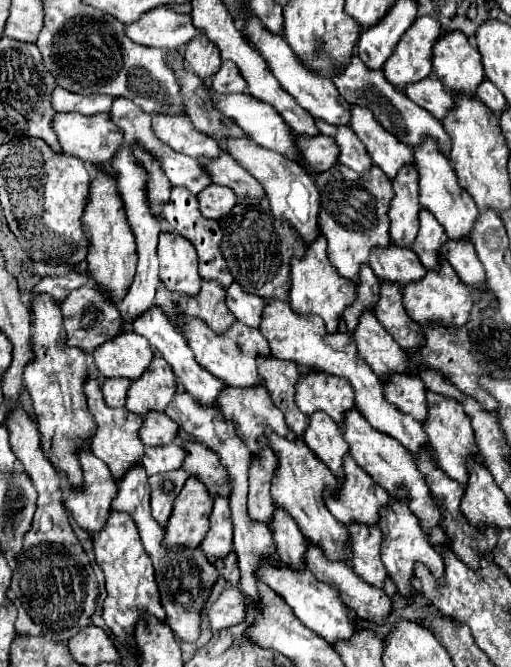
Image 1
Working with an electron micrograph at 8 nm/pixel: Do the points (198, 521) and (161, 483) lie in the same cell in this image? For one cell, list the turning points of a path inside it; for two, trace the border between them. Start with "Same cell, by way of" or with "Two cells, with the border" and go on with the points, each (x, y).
Two cells, with the border (165, 527), (172, 515), (175, 499), (182, 491), (189, 475)

